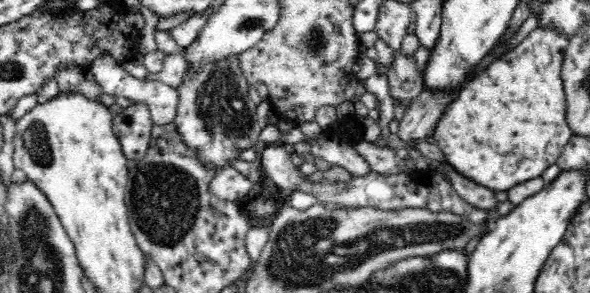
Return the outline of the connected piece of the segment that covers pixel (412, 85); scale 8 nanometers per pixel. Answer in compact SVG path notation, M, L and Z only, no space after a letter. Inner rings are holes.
M398 53L393 64L386 72L390 96L398 100L404 107L408 107L412 100L425 89L422 74L416 66L413 55Z

